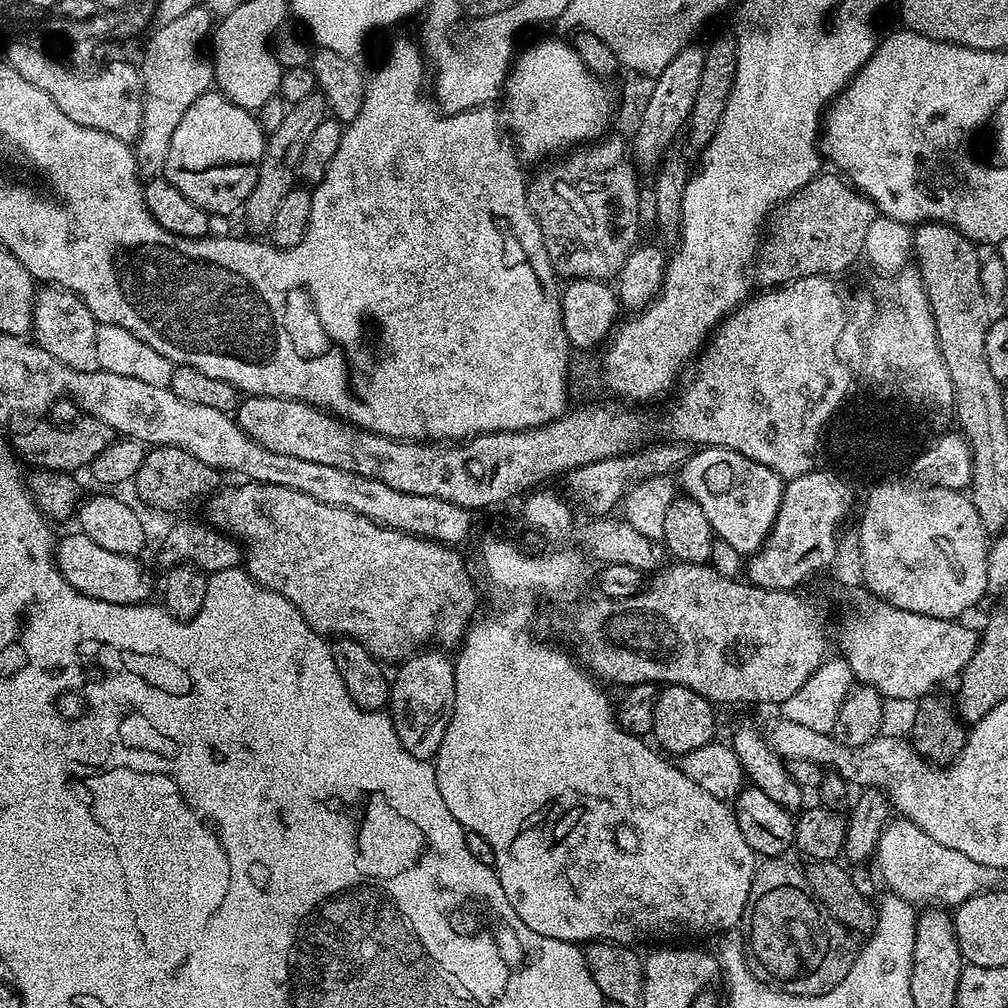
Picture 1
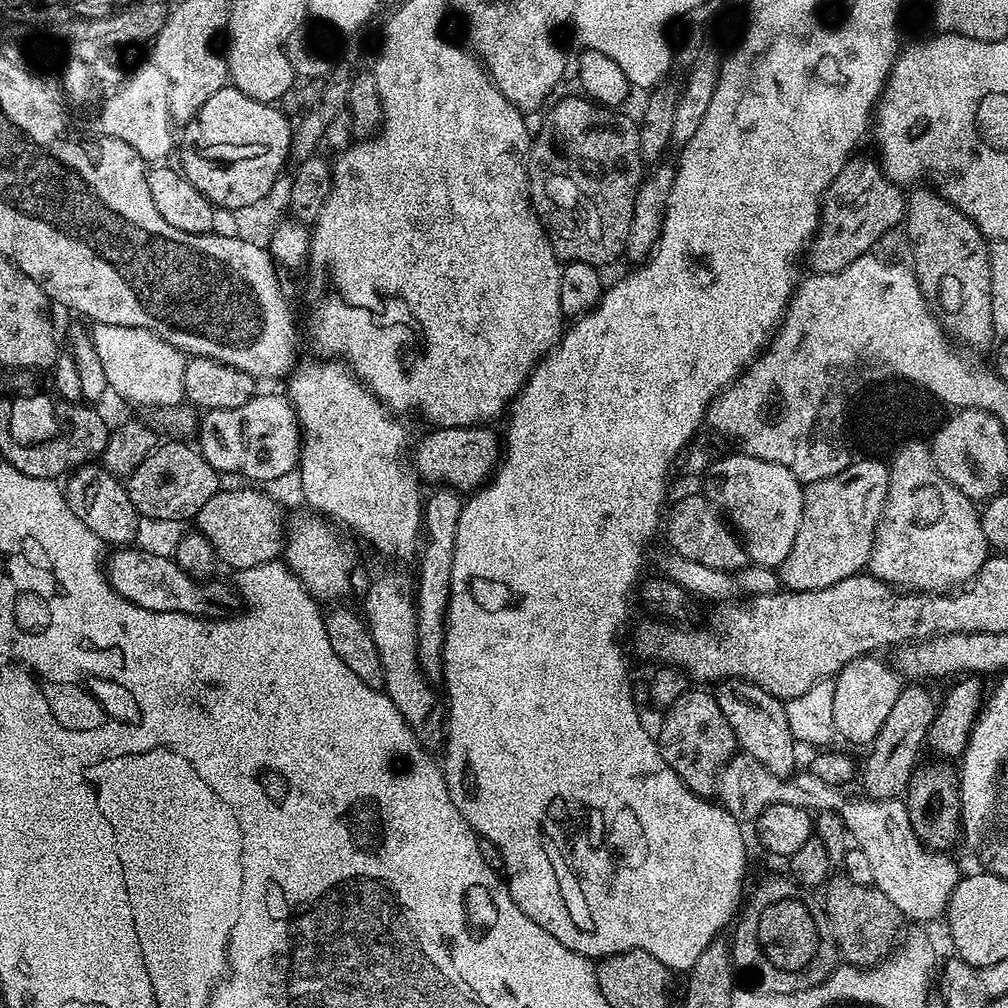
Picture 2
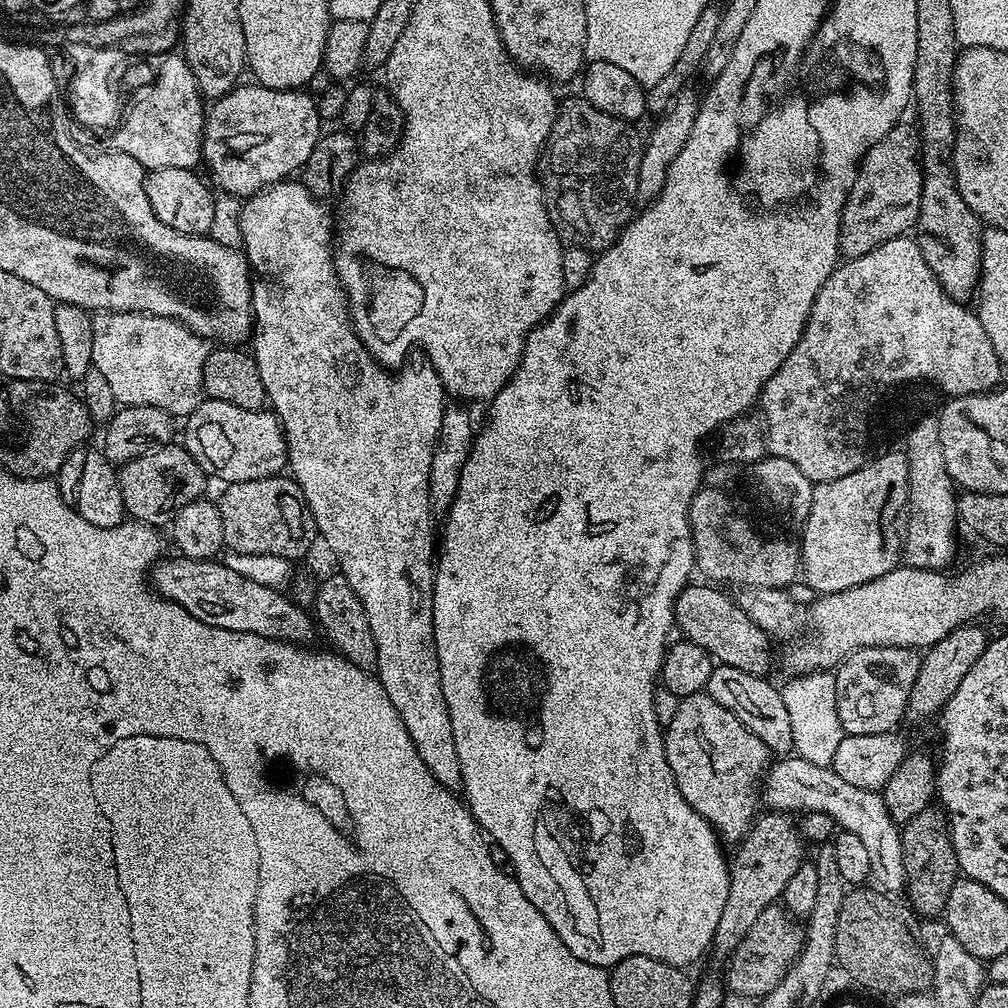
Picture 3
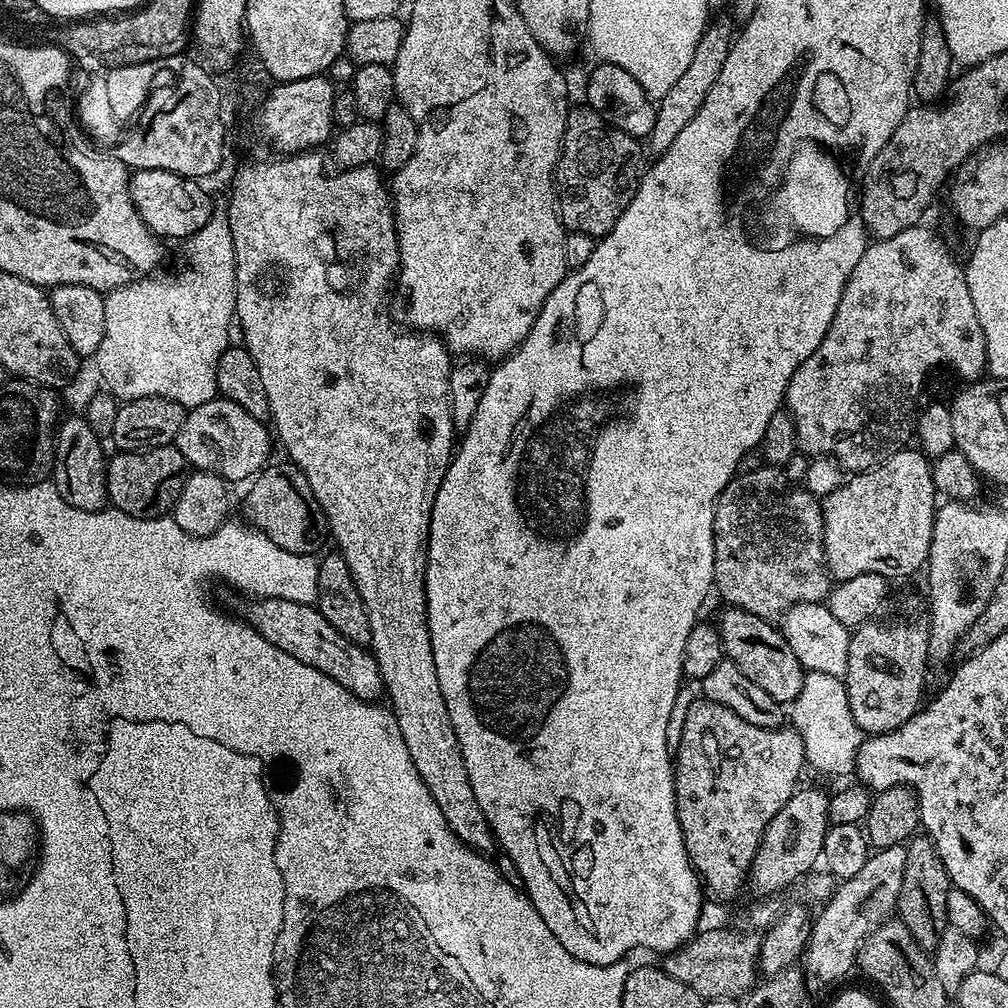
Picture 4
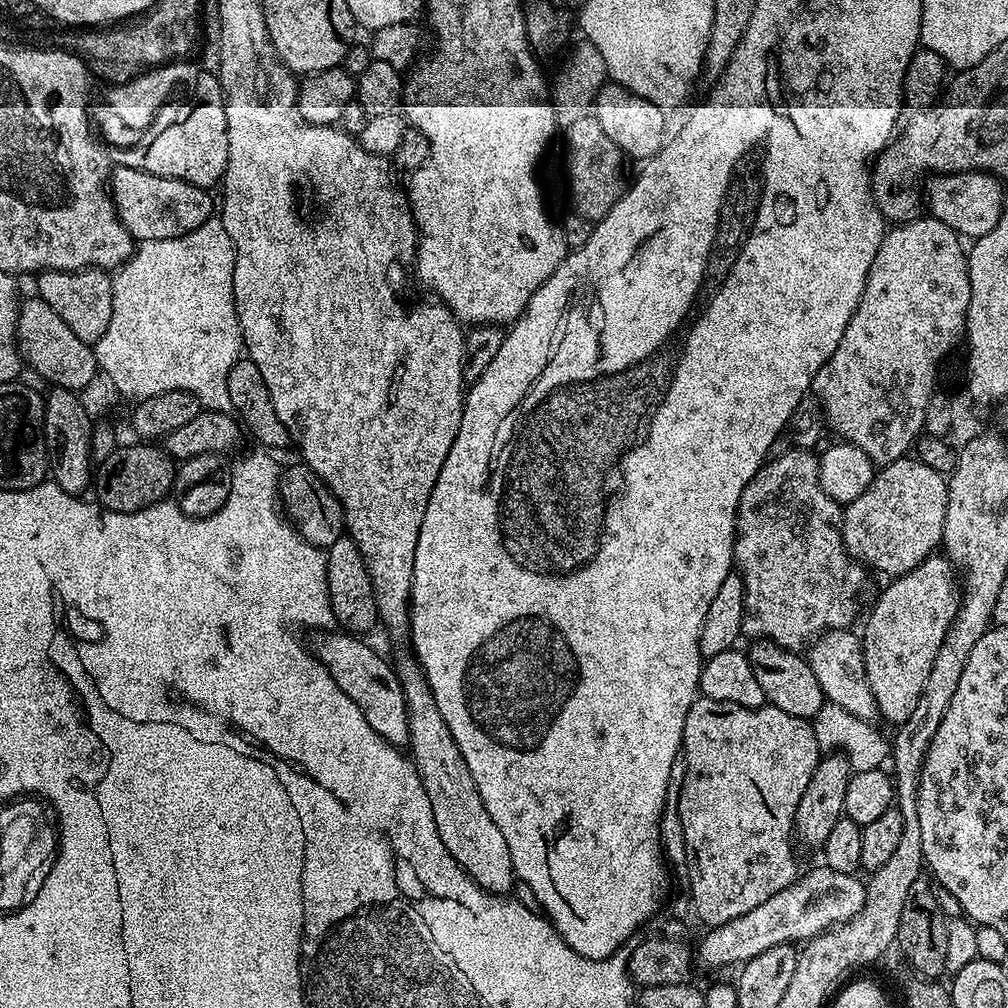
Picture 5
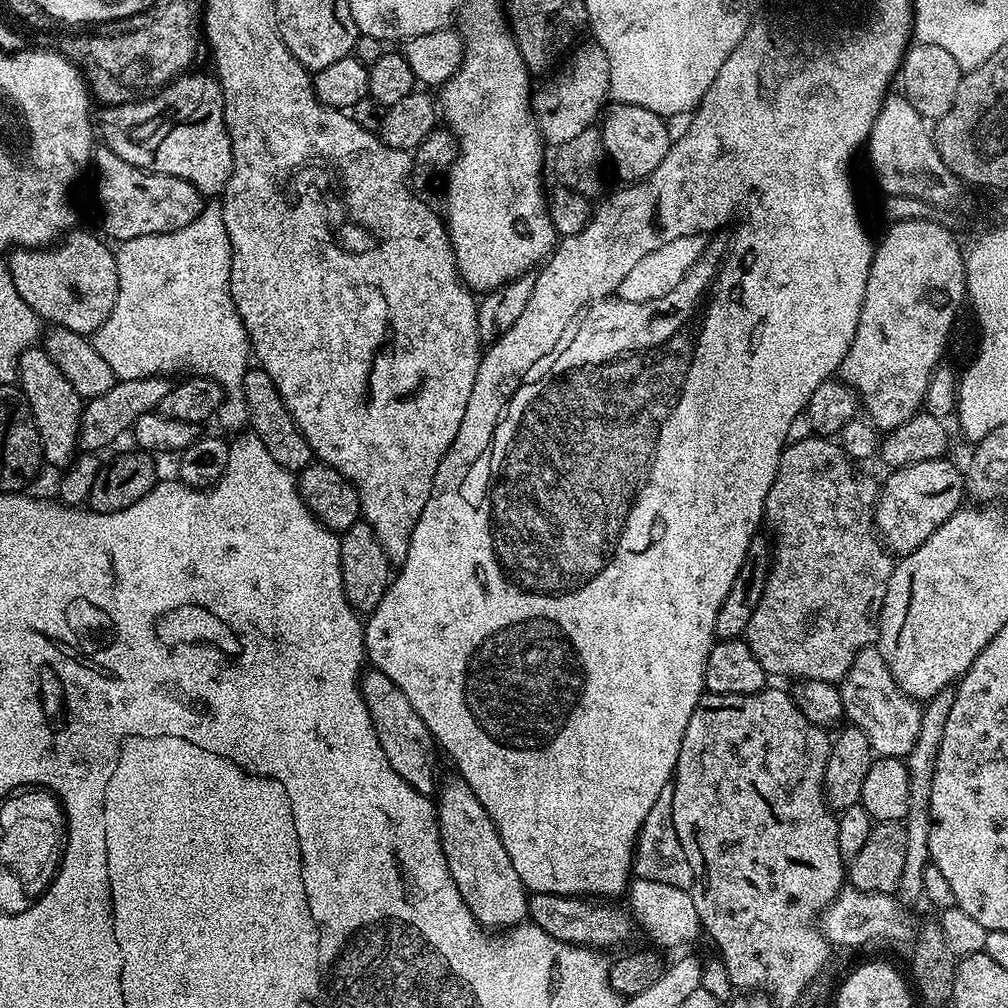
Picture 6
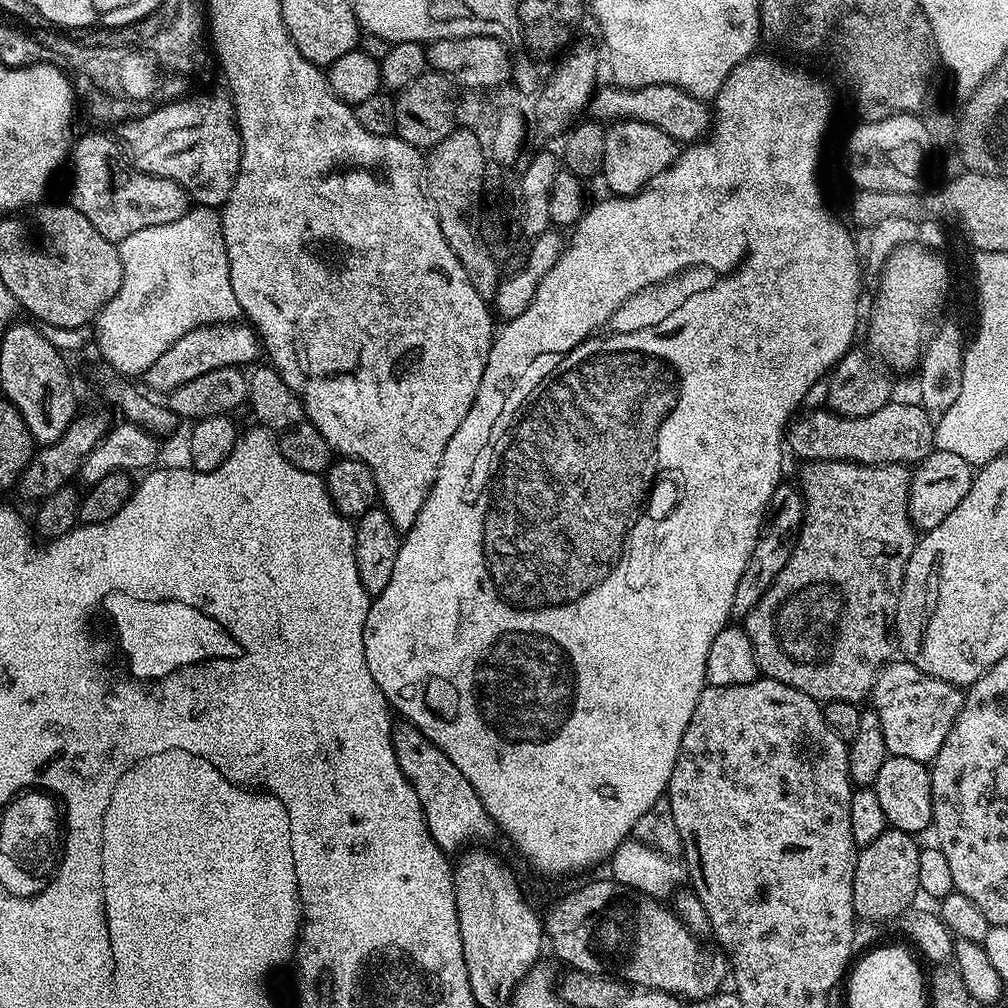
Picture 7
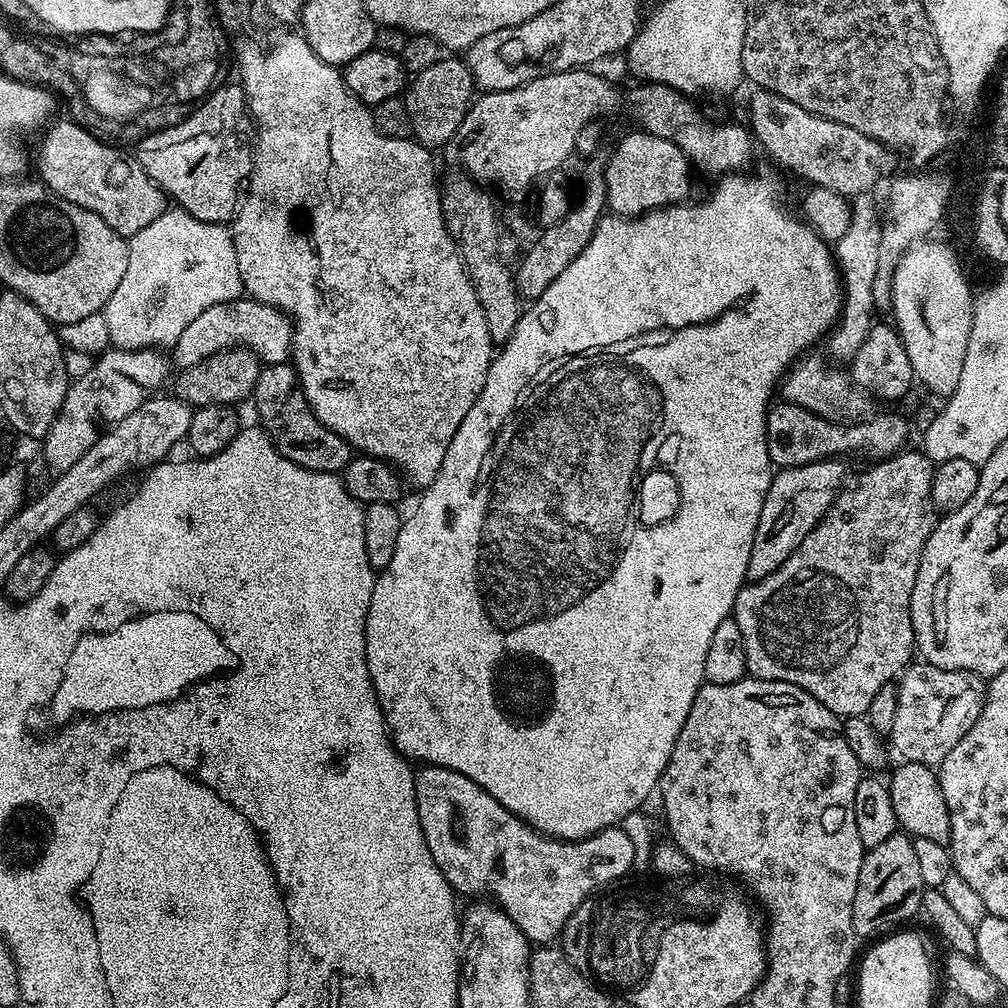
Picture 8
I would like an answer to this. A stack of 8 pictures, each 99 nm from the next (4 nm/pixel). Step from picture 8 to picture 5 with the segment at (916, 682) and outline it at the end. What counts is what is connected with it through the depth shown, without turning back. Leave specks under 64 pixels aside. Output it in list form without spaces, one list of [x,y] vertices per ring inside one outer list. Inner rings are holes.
[[[833,630],[824,633],[807,649],[806,659],[814,670],[814,678],[818,678],[818,686],[822,686],[827,703],[842,706],[850,714],[872,722],[878,716],[876,703],[870,690],[870,682],[866,678],[864,646],[861,637],[857,633],[855,636],[854,633],[852,630]]]

